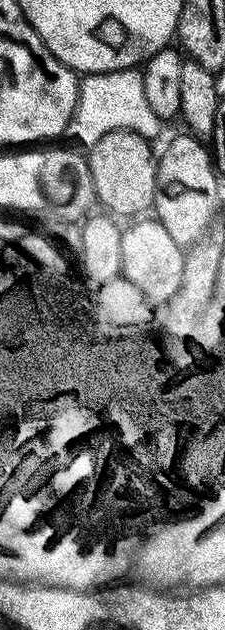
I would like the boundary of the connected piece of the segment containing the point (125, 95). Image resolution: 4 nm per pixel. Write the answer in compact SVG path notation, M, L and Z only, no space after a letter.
M136 68L93 74L80 80L79 105L72 122L72 132L82 148L90 149L111 132L129 131L152 141L158 140L162 120L149 108L146 100L143 74Z

